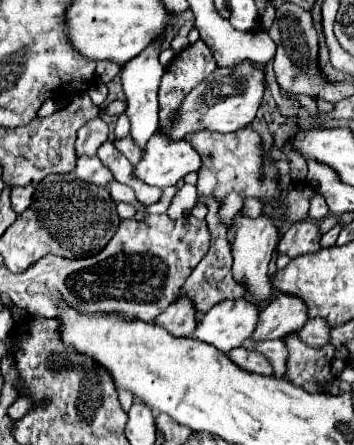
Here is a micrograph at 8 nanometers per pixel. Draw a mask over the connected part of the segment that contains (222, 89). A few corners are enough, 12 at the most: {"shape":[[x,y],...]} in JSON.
{"shape":[[251,61],[215,69],[179,105],[169,141],[247,127],[265,75]]}

